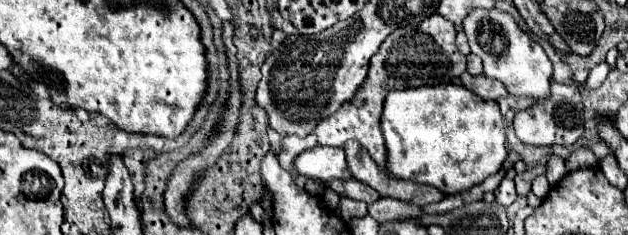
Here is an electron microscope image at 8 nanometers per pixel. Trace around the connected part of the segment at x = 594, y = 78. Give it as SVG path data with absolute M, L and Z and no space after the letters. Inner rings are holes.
M603 62L603 64L599 64L599 66L589 70L587 82L583 86L585 88L599 88L603 84L603 80L607 78L607 74L609 74L609 66L607 66L607 62Z

